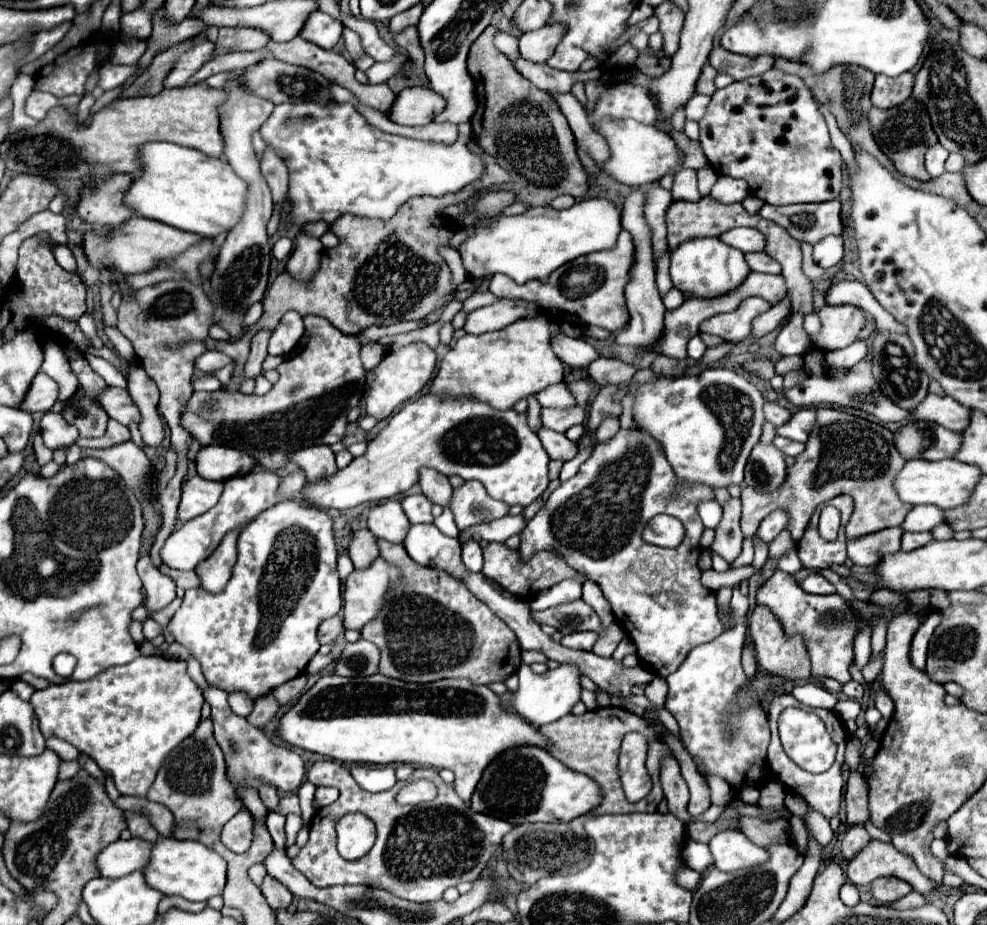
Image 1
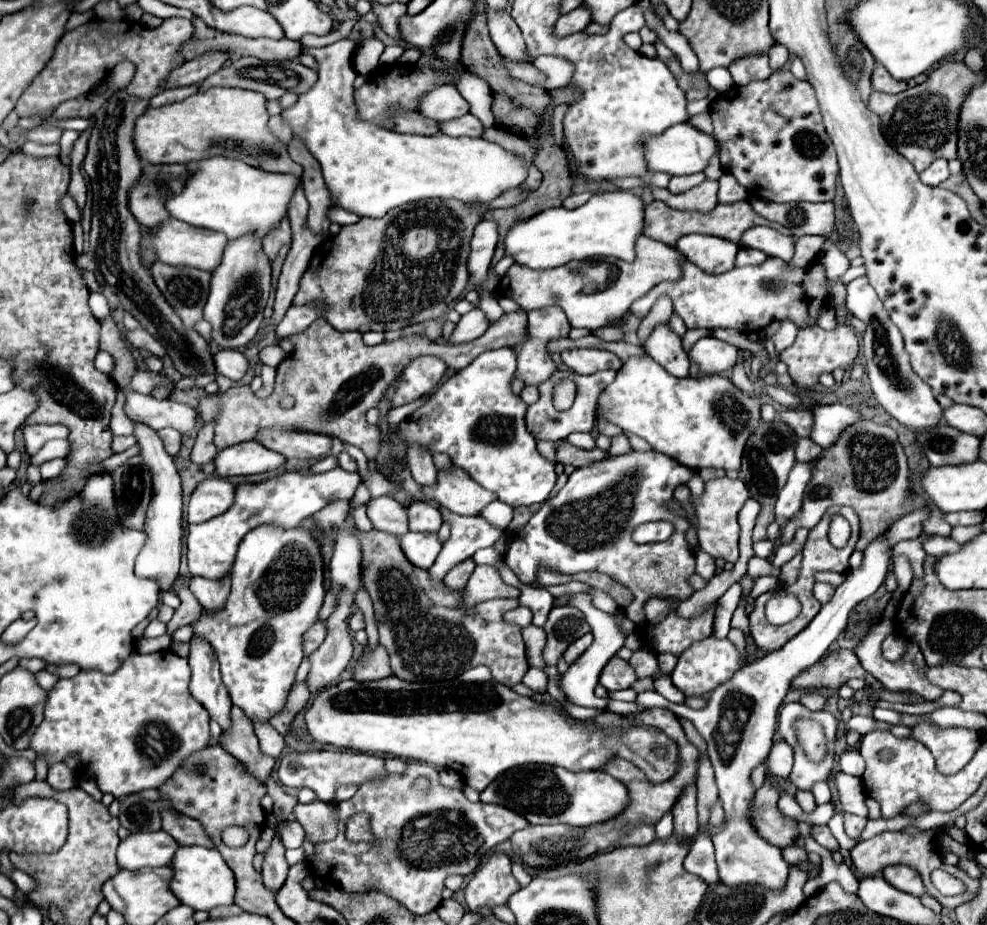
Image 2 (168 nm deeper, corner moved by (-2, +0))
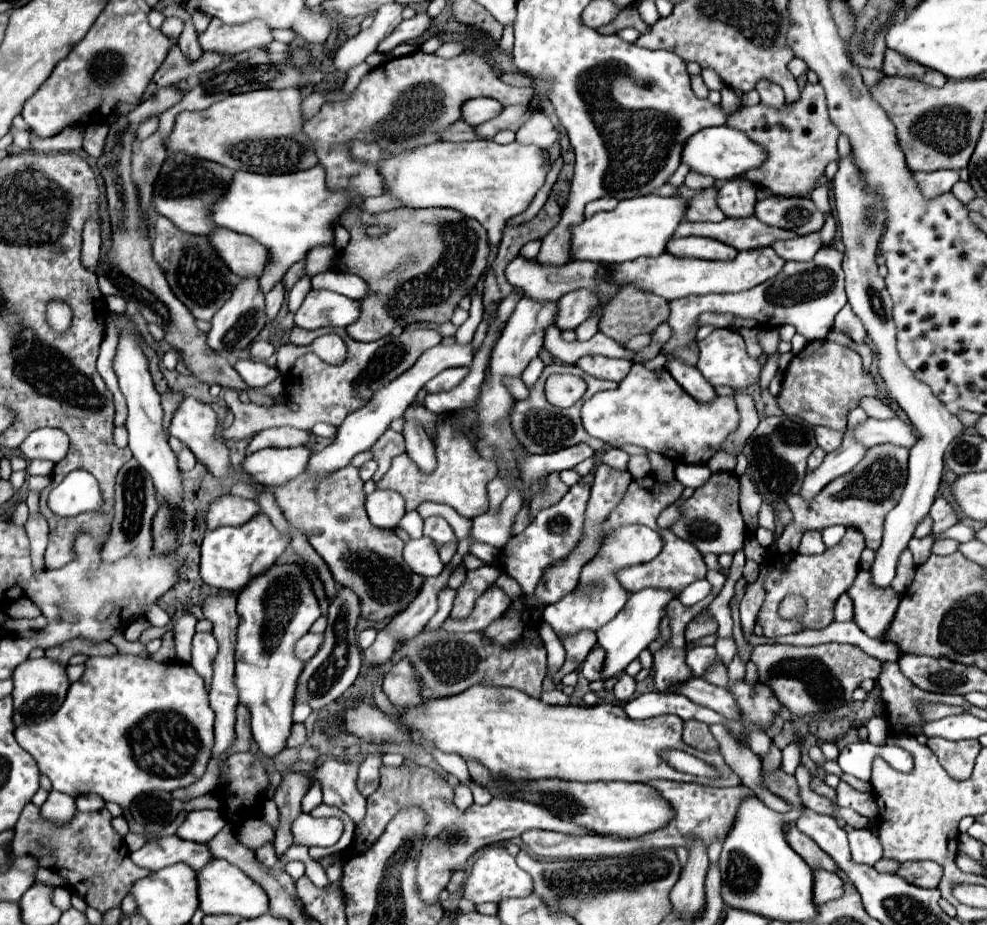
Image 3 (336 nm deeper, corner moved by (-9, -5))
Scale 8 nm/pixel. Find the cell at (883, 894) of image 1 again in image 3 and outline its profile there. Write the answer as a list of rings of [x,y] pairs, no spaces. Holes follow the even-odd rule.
[[[916,861],[916,863],[902,863],[896,871],[898,877],[906,879],[912,885],[920,885],[924,889],[934,889],[940,883],[942,867],[934,861]]]

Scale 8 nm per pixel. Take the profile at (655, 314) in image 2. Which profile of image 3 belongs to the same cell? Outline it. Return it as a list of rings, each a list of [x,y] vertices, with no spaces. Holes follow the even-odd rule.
[[[634,363],[632,371],[614,391],[600,391],[582,407],[584,429],[592,435],[620,447],[624,443],[656,451],[676,463],[704,465],[716,453],[724,451],[726,439],[738,429],[738,409],[732,397],[716,397],[710,403],[694,401],[666,369],[646,369]]]

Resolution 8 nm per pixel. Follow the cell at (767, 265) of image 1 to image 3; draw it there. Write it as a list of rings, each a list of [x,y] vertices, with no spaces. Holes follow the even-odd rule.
[[[770,247],[764,249],[752,249],[752,251],[740,251],[736,259],[732,261],[704,261],[704,259],[688,259],[688,257],[676,257],[672,253],[662,253],[658,257],[642,257],[630,263],[622,265],[608,265],[606,271],[600,271],[600,265],[590,263],[590,261],[570,261],[566,265],[546,265],[538,261],[528,261],[524,257],[512,259],[506,267],[506,279],[524,291],[524,297],[530,297],[538,303],[546,301],[558,301],[562,295],[574,291],[574,289],[590,289],[598,297],[598,305],[590,313],[590,317],[578,325],[576,335],[578,341],[590,339],[598,331],[598,321],[600,315],[610,303],[616,293],[626,287],[634,285],[636,289],[654,293],[658,297],[666,297],[666,301],[688,297],[688,295],[706,295],[706,293],[736,293],[750,289],[754,285],[764,283],[766,279],[778,275],[784,267],[784,259],[780,259]]]

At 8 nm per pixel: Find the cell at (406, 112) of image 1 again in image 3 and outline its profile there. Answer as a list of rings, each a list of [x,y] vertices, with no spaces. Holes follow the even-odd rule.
[[[470,99],[462,105],[462,121],[476,127],[482,121],[496,117],[502,111],[502,105],[496,99]]]

